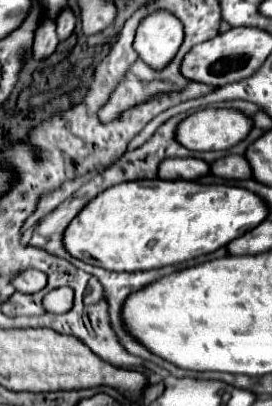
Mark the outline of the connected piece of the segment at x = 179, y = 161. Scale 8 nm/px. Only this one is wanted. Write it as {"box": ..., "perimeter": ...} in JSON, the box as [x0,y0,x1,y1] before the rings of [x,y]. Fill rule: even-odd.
{"box":[158,158,210,180],"perimeter":[[[170,158],[158,166],[158,178],[162,180],[196,180],[208,172],[210,166],[198,158]]]}

